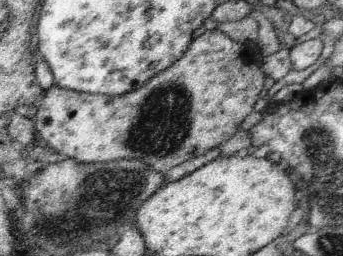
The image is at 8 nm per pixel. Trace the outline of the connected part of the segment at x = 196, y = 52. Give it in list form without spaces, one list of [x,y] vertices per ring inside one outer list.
[[[215,28],[193,38],[187,52],[177,62],[133,92],[107,96],[57,88],[53,84],[38,104],[34,120],[37,138],[43,138],[53,150],[78,163],[139,159],[149,164],[151,170],[166,174],[186,160],[203,156],[230,140],[239,131],[244,119],[253,112],[266,76],[261,70],[263,62],[260,53],[254,52],[251,47],[251,42],[238,43]]]

